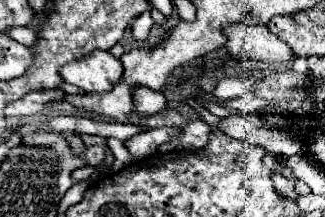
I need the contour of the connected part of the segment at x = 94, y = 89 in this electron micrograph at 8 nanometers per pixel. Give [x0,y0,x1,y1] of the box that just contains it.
[59,51,123,93]

